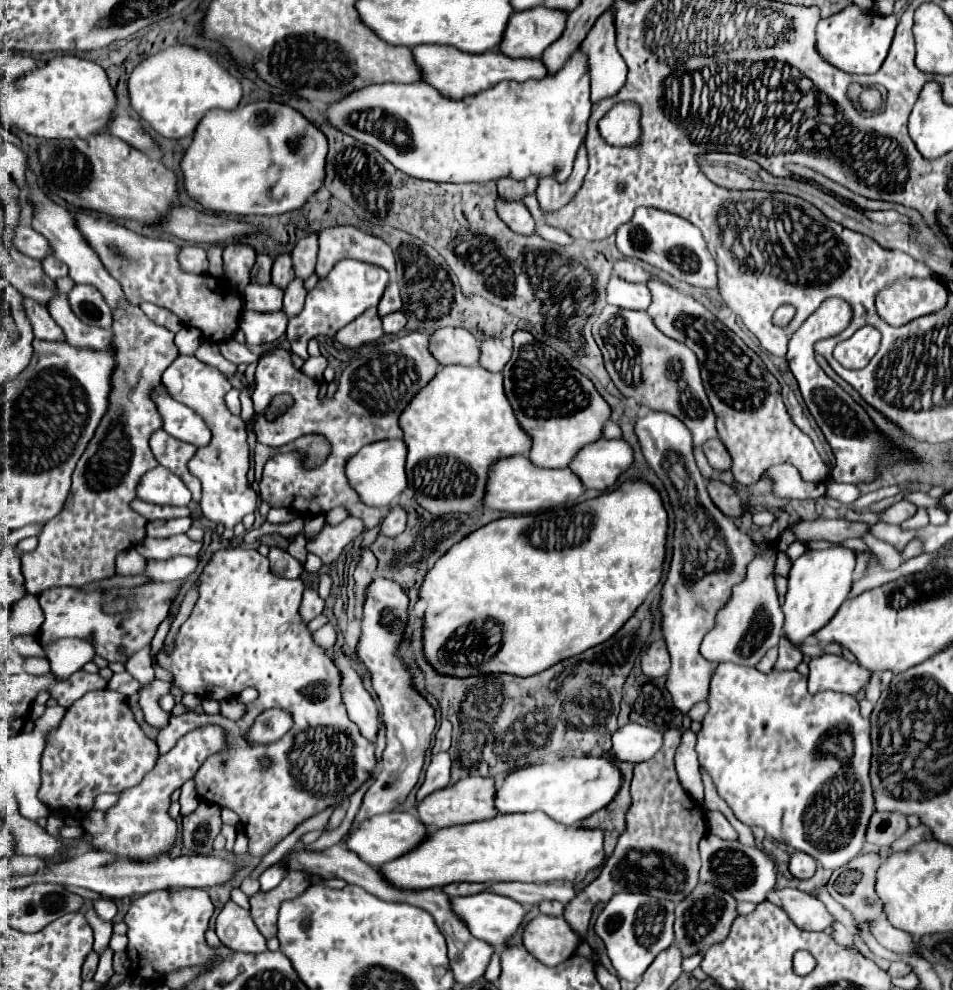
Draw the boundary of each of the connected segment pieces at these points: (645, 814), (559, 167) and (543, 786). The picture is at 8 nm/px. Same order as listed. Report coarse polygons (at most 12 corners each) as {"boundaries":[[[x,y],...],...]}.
{"boundaries":[[[665,731],[631,779],[627,827],[601,875],[565,905],[585,935],[599,901],[673,903],[697,885],[705,809]],[[555,75],[463,99],[371,85],[331,125],[415,179],[571,175],[591,115]],[[611,757],[513,771],[499,813],[579,825],[623,785]]]}

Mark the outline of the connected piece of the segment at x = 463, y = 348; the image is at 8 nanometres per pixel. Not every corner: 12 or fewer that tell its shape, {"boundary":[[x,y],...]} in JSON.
{"boundary":[[463,327],[431,337],[441,365],[477,365],[479,339]]}

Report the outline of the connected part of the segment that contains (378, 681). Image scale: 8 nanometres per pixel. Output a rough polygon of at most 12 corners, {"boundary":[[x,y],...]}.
{"boundary":[[367,587],[357,655],[387,727],[381,769],[351,825],[399,807],[417,785],[433,707],[395,657],[407,595]]}

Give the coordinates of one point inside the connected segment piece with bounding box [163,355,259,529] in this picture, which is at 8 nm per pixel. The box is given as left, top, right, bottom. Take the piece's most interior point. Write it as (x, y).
(222, 466)

